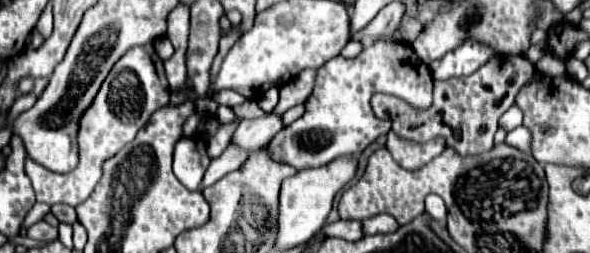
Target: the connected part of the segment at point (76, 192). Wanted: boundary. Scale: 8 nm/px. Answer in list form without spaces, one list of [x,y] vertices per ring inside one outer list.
[[[152,43],[146,45],[136,45],[122,55],[116,65],[112,67],[110,75],[102,83],[102,89],[98,91],[94,103],[90,109],[82,115],[82,125],[78,133],[78,149],[80,149],[80,163],[74,171],[70,173],[54,173],[48,171],[46,167],[34,163],[30,157],[26,157],[24,171],[32,181],[32,189],[36,193],[36,201],[56,205],[56,203],[66,203],[66,205],[80,205],[90,197],[94,187],[98,185],[102,177],[102,165],[110,157],[114,157],[124,145],[134,141],[136,133],[146,125],[148,117],[170,103],[170,91],[168,91],[168,81],[164,75],[162,59],[156,55]]]

